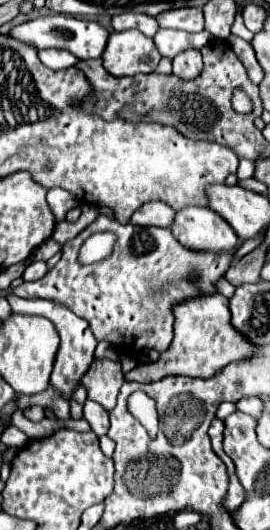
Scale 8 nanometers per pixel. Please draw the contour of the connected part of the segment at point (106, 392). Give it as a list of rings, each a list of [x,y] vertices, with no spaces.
[[[95,358],[81,378],[81,386],[87,388],[87,398],[99,402],[105,410],[115,407],[115,398],[125,382],[120,361]]]

